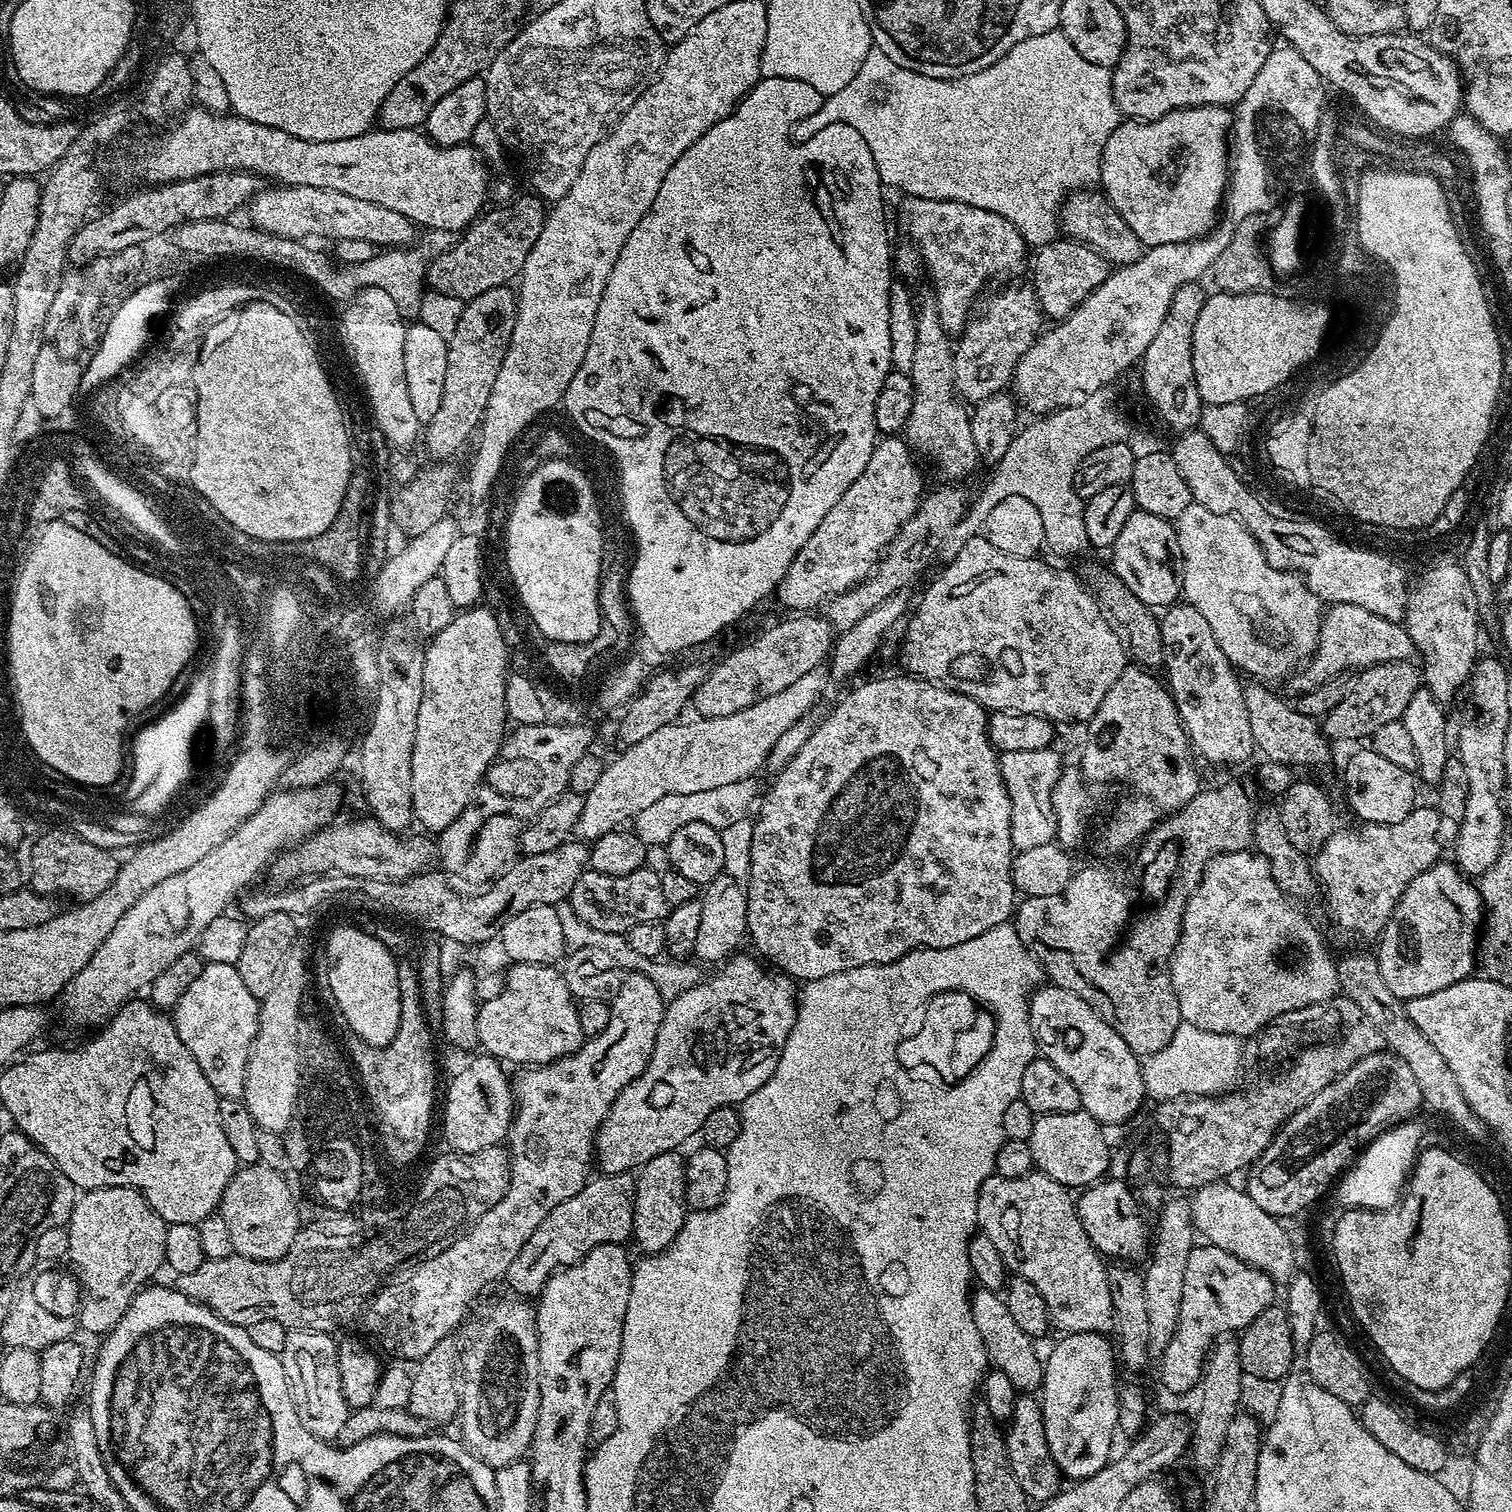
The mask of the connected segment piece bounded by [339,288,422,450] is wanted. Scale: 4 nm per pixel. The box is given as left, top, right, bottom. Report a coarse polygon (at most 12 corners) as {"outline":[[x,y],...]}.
{"outline":[[382,289],[344,309],[348,360],[383,443],[421,439],[405,317]]}

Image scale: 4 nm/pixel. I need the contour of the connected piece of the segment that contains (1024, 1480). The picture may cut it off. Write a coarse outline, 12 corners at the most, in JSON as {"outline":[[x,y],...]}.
{"outline":[[1017,1395],[1004,1449],[1029,1501],[1062,1491],[1039,1399]]}

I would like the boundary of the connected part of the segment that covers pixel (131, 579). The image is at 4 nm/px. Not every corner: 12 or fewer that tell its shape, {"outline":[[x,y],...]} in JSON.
{"outline":[[55,527],[22,572],[14,686],[64,774],[115,777],[192,608]]}

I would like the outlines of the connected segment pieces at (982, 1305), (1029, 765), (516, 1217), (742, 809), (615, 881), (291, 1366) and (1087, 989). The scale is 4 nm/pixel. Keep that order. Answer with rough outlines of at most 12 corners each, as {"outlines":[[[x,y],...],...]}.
{"outlines":[[[977,1287],[972,1321],[991,1367],[1017,1390],[1044,1381],[1033,1337],[1003,1295]],[[1055,747],[1000,756],[1016,852],[1056,840]],[[629,971],[602,1034],[515,1077],[504,1197],[372,1297],[379,1351],[448,1340],[594,1172],[666,996]],[[753,778],[666,794],[634,821],[642,843],[667,845],[690,822],[732,828],[758,800]],[[651,866],[585,870],[566,904],[594,930],[626,934],[670,906]],[[289,1331],[279,1358],[298,1422],[335,1441],[350,1409],[327,1332]],[[1240,784],[1205,787],[1124,885],[1084,868],[1014,909],[1057,988],[1134,1050],[1182,1022],[1172,955],[1215,856],[1252,844]]]}

